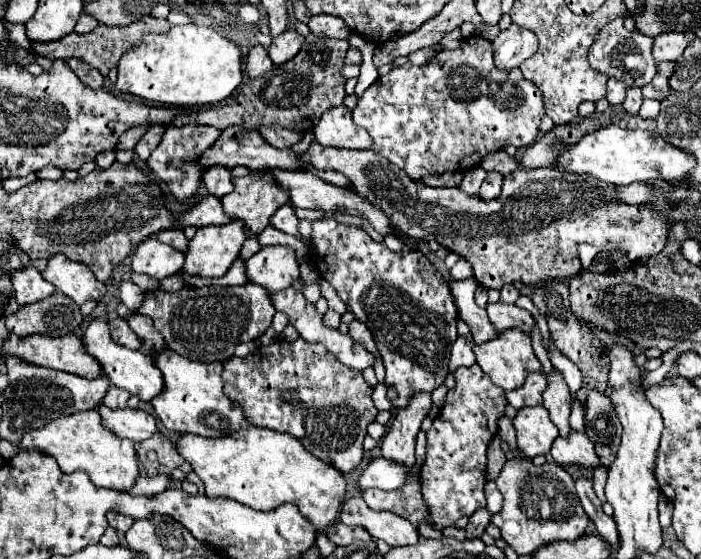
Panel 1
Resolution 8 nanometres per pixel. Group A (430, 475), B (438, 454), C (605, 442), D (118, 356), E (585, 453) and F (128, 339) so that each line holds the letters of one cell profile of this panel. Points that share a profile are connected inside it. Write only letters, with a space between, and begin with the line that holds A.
A B
C
D
E
F

